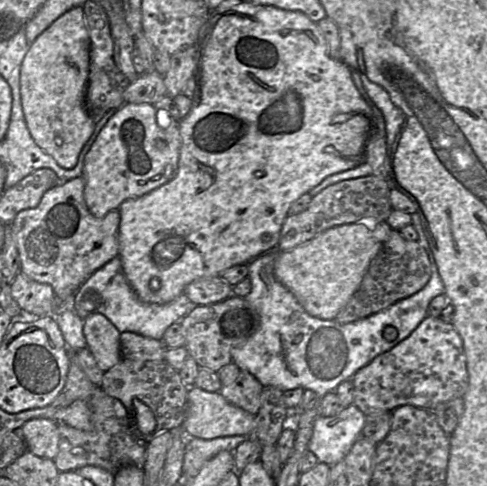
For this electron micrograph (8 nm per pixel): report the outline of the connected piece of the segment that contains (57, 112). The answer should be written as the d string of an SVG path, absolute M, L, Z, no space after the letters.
M74 7L54 21L29 47L20 70L21 103L27 128L35 143L65 169L77 165L79 154L96 127L85 109L90 63L90 38L83 7Z

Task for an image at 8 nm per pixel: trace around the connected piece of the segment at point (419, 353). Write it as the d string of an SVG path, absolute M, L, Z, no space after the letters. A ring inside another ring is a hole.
M427 316L406 339L359 369L352 382L353 405L365 416L392 412L403 405L433 411L441 403L463 398L468 389L463 341L451 323Z

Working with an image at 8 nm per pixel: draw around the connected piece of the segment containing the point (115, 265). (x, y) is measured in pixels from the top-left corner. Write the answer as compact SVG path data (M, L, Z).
M119 257L111 259L96 270L74 295L73 311L84 320L90 314L104 315L120 333L133 332L144 337L163 340L167 328L181 321L197 305L184 294L165 304L150 304L141 301L127 281Z

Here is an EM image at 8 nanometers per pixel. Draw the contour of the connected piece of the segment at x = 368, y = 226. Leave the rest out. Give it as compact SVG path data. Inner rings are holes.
M386 221L358 222L330 228L304 244L278 252L274 276L295 296L309 315L323 320L335 319L358 290L371 262L383 248L391 230Z

